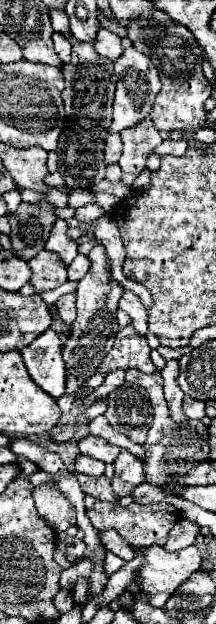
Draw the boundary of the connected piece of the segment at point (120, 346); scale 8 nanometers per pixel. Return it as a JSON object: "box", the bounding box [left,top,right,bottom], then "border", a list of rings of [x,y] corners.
{"box":[99,326,157,374],"border":[[[125,326],[121,328],[117,334],[115,334],[115,344],[111,348],[111,352],[103,358],[101,366],[99,366],[99,372],[103,374],[109,374],[117,368],[123,368],[123,370],[129,370],[129,368],[135,368],[139,372],[145,372],[145,374],[153,374],[157,368],[155,364],[151,362],[149,358],[149,344],[143,336],[139,336],[133,326]]]}

